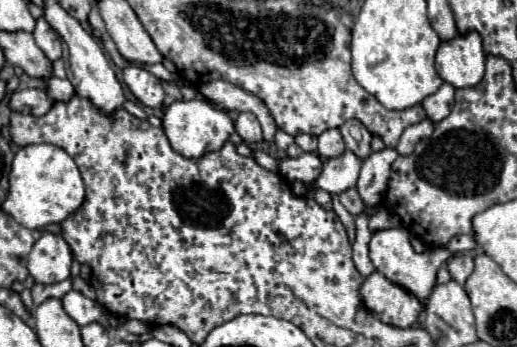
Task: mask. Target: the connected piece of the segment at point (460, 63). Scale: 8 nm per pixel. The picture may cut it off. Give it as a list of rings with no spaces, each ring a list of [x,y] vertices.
[[[477,32],[467,36],[455,36],[449,42],[441,42],[435,58],[435,70],[443,82],[455,90],[473,88],[485,74],[485,52]]]

